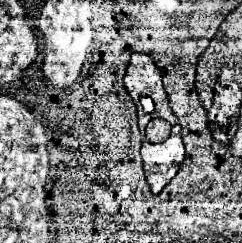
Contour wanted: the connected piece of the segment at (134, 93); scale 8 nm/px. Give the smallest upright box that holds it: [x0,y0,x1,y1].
[124,54,178,130]

